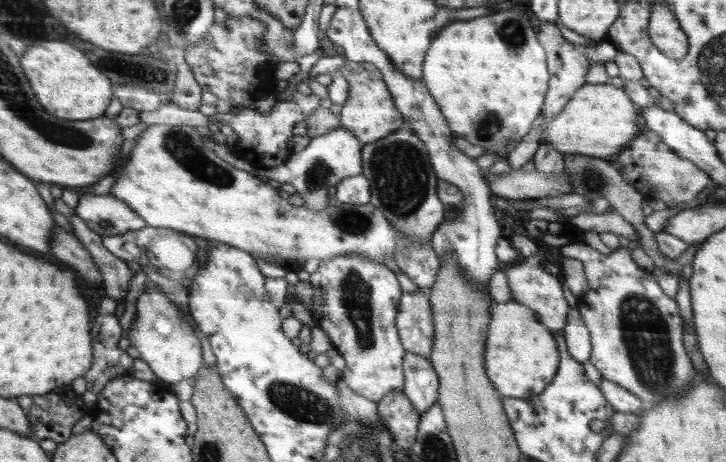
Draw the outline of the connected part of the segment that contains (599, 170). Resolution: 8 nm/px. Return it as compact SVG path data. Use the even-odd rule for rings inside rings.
M564 154L563 155L565 170L568 172L568 184L572 186L572 193L584 196L590 203L594 200L608 200L610 210L620 213L626 221L630 222L634 229L638 231L638 239L640 246L654 261L654 266L667 269L674 275L680 275L685 265L691 265L694 255L703 242L689 245L682 254L675 260L668 260L668 257L661 254L656 244L656 232L650 230L646 223L644 213L642 213L642 195L633 187L626 183L619 170L612 165L612 161L601 159L600 157L588 156L586 154Z

